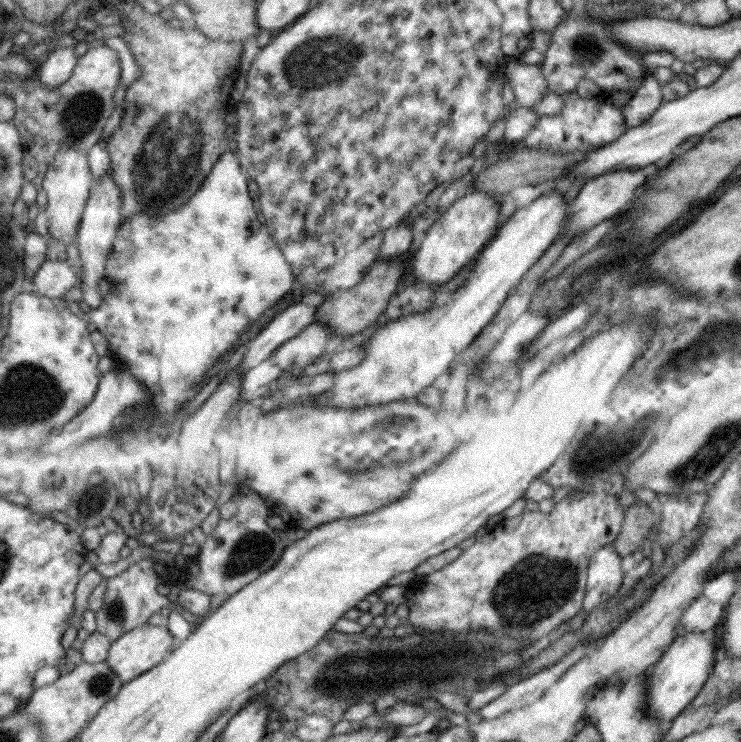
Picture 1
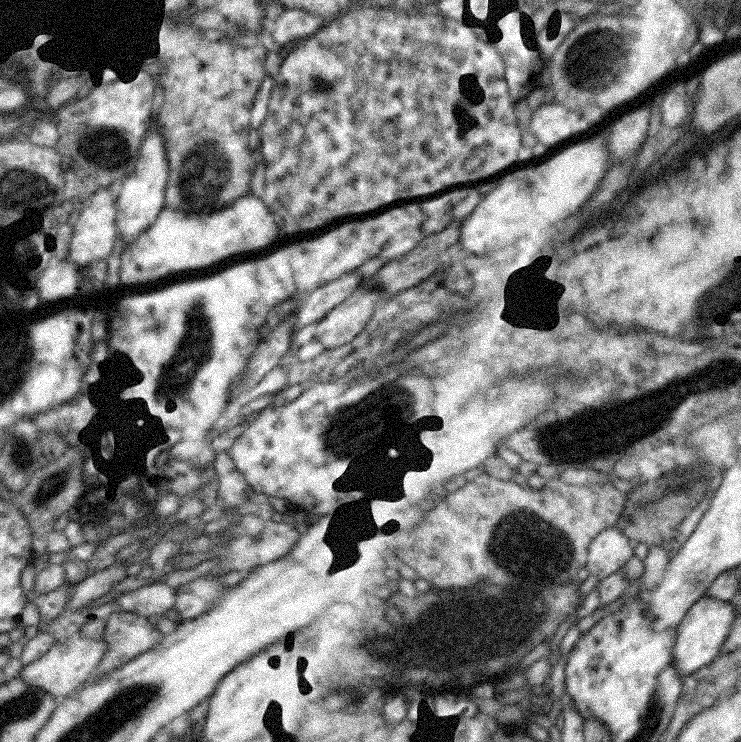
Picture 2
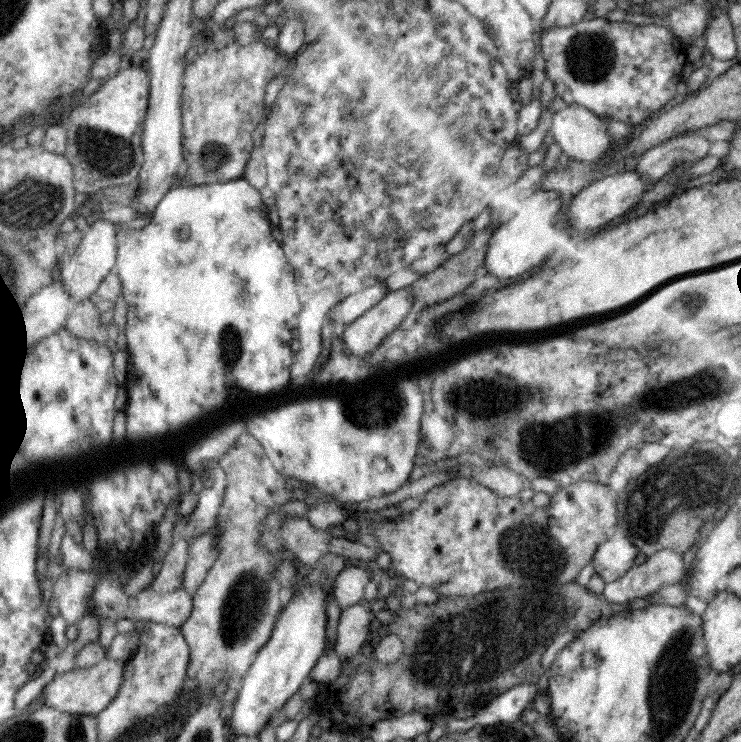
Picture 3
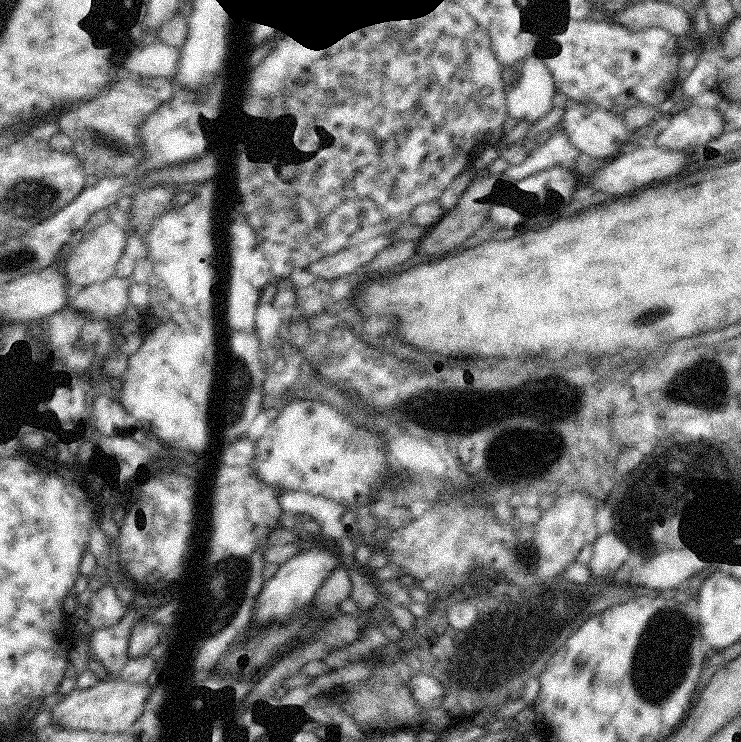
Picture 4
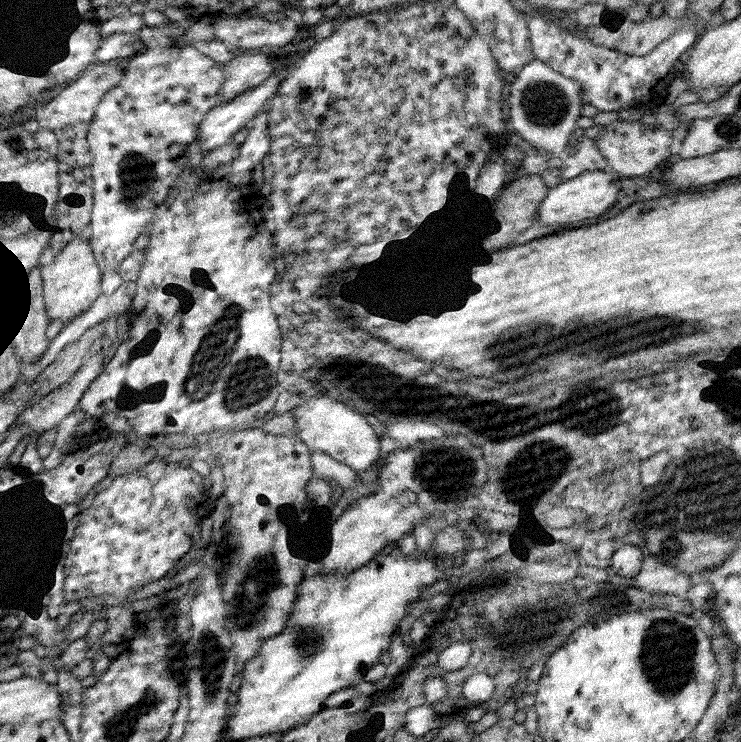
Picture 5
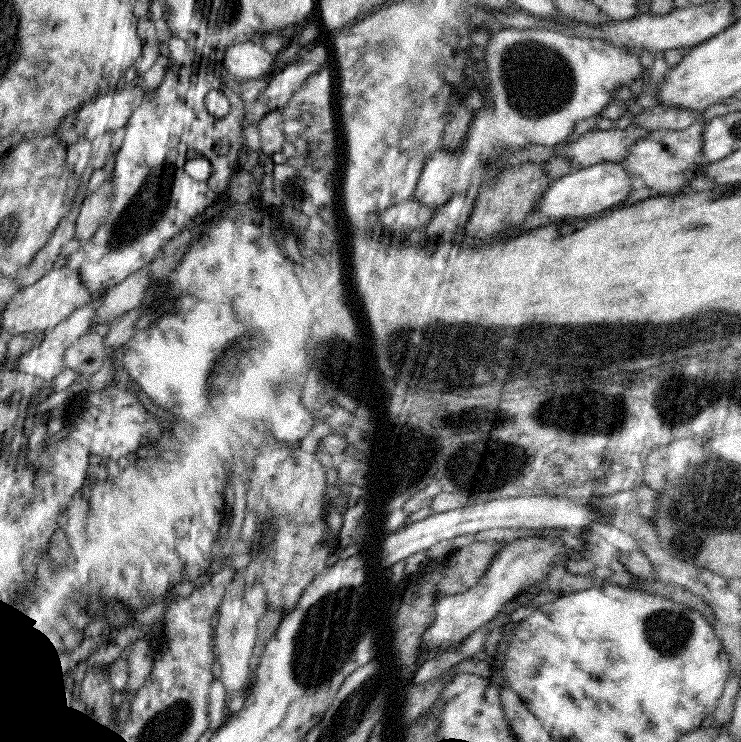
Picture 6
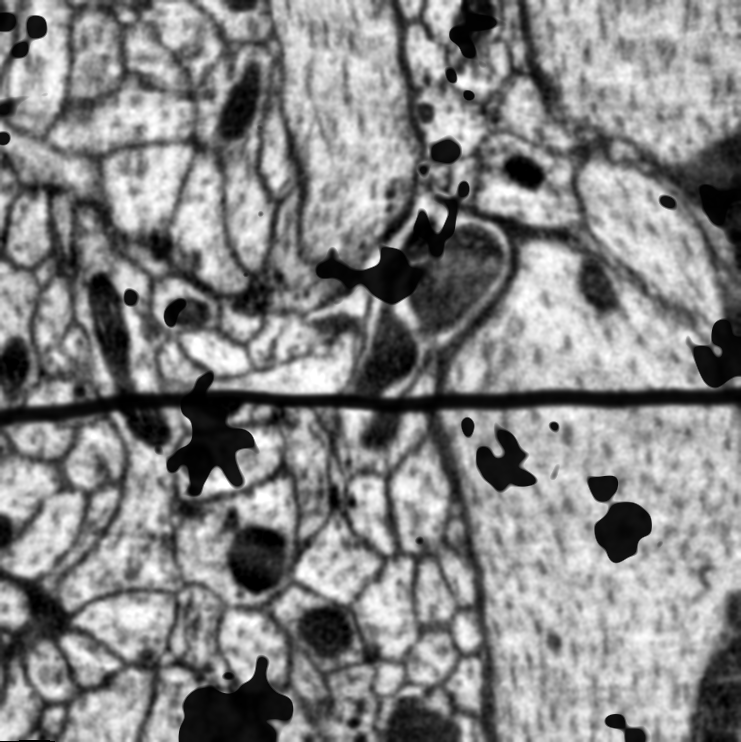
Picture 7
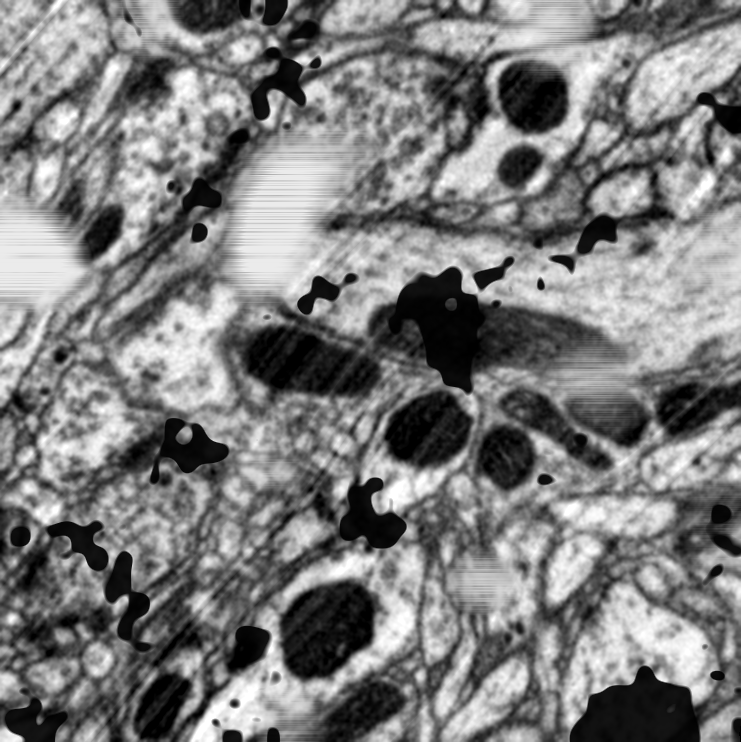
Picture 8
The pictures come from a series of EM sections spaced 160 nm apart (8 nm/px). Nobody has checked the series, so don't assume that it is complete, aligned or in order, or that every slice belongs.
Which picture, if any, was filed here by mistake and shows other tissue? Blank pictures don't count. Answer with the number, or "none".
7

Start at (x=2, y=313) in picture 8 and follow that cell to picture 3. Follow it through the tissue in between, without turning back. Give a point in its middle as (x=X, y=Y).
(x=98, y=256)

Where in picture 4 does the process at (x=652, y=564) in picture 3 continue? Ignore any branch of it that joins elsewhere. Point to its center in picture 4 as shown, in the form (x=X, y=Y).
(x=667, y=570)

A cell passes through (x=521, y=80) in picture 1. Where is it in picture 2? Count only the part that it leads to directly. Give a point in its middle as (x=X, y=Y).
(x=552, y=126)

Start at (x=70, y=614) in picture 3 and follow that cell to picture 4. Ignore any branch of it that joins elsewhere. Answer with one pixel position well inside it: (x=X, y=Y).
(x=106, y=610)

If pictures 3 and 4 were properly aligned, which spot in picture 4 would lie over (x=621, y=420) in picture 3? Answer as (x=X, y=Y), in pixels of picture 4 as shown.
(x=606, y=420)

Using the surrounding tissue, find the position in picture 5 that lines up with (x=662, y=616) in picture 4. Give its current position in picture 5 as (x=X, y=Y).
(x=669, y=630)

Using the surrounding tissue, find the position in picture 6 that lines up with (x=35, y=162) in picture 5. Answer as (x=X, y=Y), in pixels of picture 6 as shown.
(x=57, y=172)

